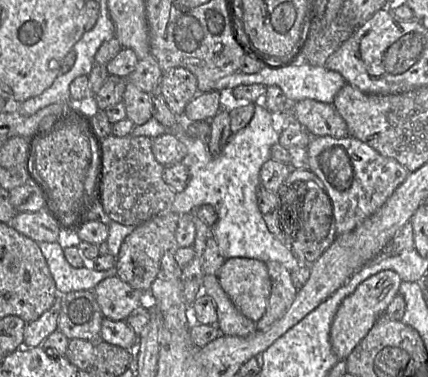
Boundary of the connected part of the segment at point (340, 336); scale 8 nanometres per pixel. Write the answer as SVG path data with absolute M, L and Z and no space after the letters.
M381 271L360 283L355 291L343 300L330 330L332 350L339 360L345 360L367 335L376 320L385 314L388 305L399 294L401 282L402 280L396 272Z

